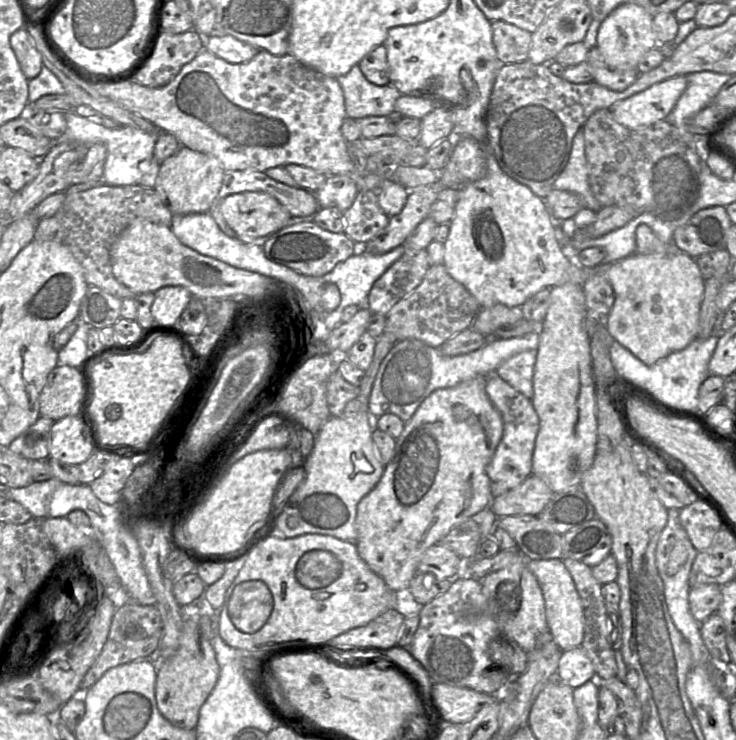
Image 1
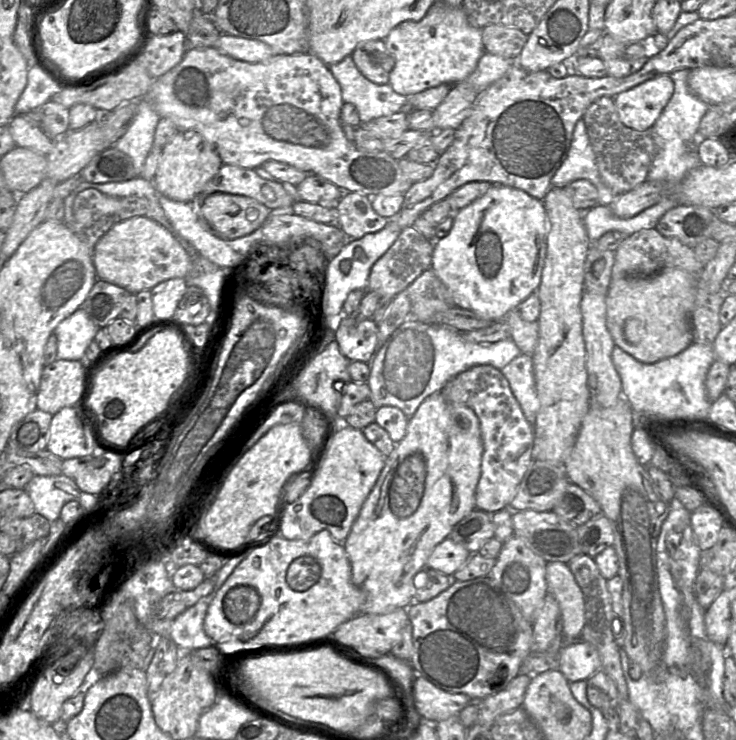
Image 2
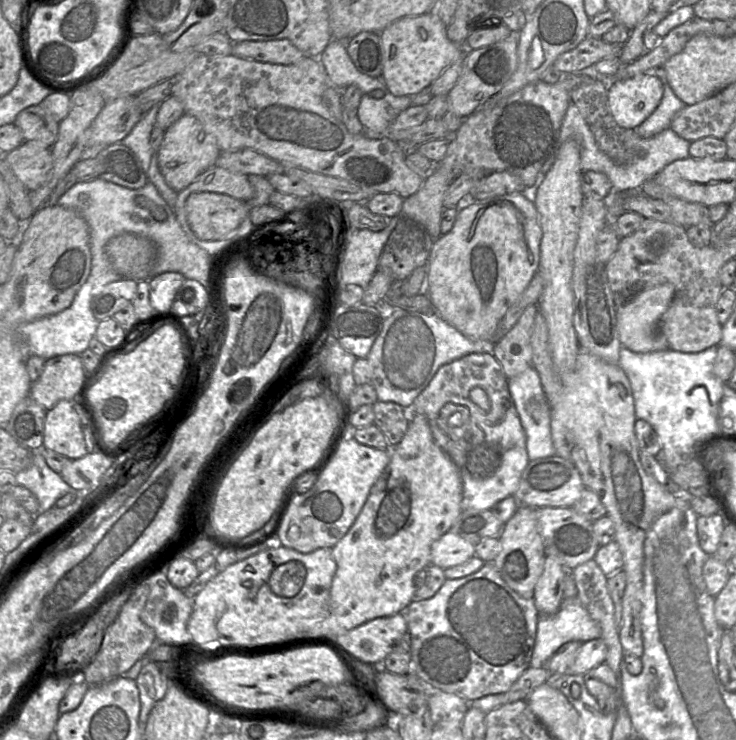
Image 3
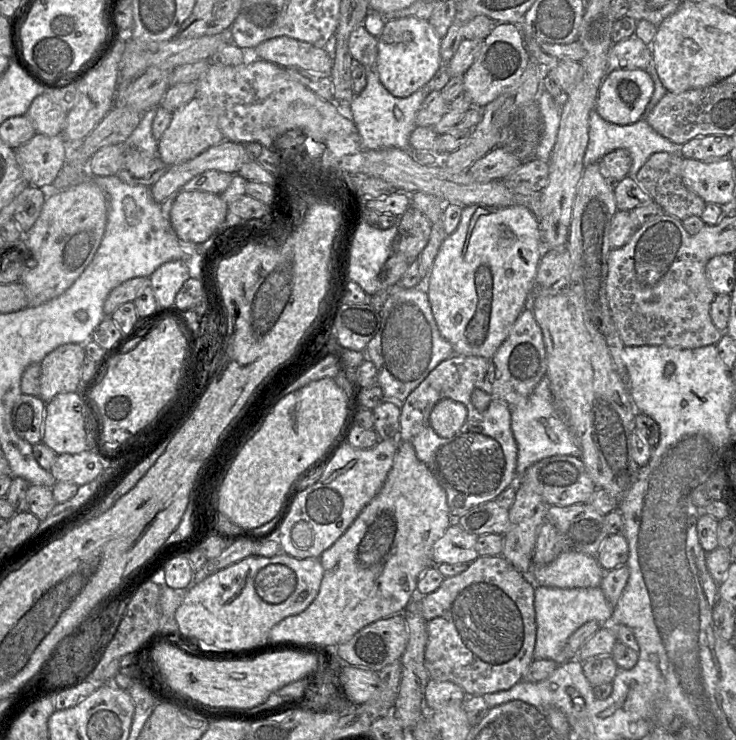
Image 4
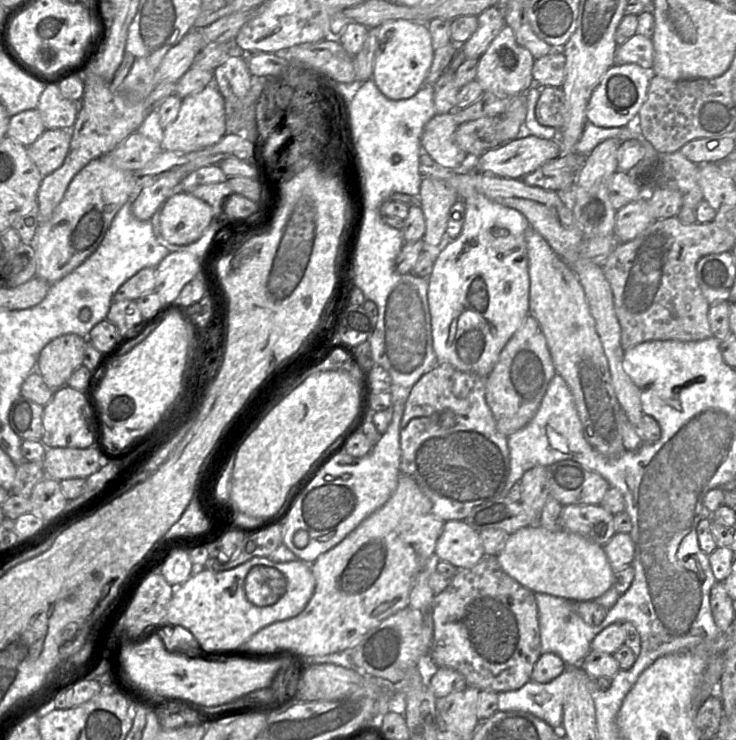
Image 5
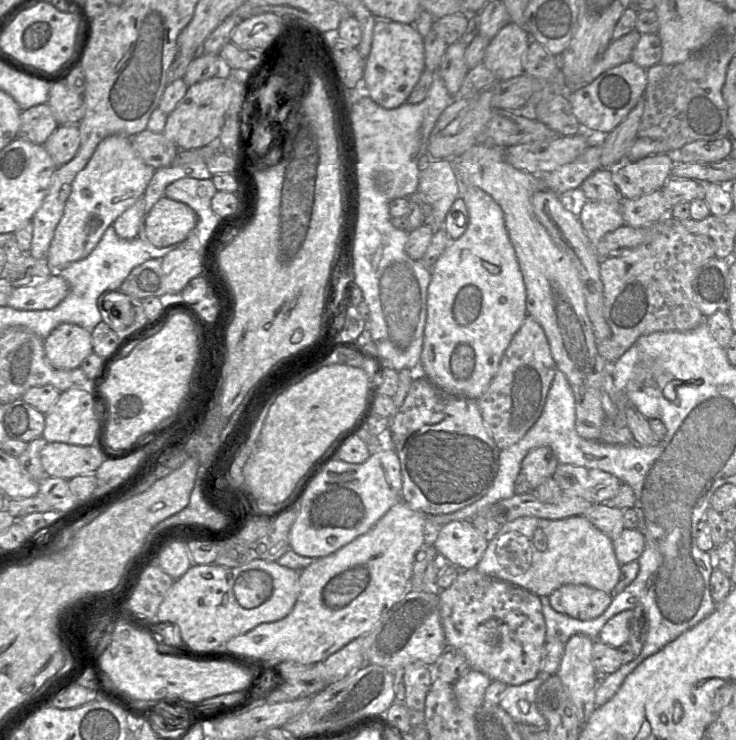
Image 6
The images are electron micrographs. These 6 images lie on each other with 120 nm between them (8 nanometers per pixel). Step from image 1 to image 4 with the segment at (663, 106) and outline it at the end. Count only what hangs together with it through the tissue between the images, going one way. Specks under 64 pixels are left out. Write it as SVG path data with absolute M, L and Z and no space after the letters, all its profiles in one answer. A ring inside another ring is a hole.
M642 69L608 71L598 91L595 111L607 122L629 125L643 119L654 93L654 80Z

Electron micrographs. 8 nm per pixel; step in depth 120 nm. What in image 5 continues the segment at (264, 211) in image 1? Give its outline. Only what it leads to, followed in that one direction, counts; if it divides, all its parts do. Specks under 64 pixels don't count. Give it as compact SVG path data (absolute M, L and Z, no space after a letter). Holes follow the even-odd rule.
M182 191L168 197L160 213L163 238L175 245L198 240L213 216L211 206L194 195Z

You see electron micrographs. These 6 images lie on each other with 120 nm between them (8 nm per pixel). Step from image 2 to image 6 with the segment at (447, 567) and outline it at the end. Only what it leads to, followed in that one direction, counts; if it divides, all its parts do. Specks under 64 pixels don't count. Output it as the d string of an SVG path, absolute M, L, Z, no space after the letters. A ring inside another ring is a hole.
M453 521L438 531L433 545L450 564L469 570L477 567L488 543L471 521Z

